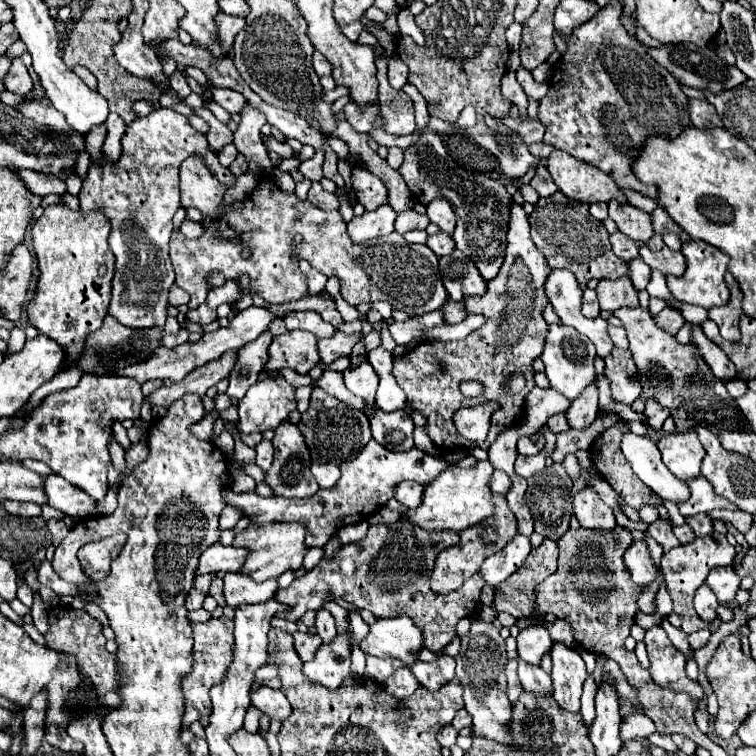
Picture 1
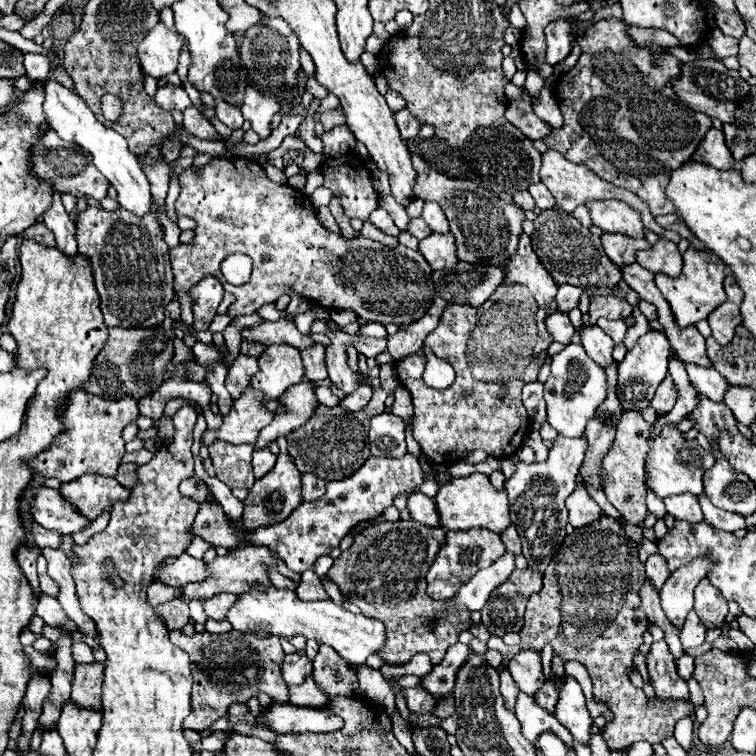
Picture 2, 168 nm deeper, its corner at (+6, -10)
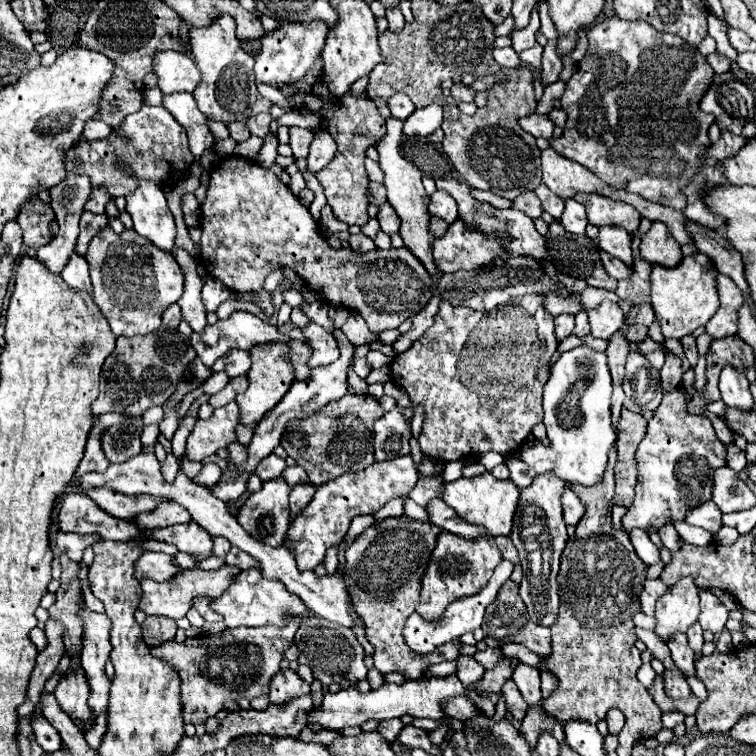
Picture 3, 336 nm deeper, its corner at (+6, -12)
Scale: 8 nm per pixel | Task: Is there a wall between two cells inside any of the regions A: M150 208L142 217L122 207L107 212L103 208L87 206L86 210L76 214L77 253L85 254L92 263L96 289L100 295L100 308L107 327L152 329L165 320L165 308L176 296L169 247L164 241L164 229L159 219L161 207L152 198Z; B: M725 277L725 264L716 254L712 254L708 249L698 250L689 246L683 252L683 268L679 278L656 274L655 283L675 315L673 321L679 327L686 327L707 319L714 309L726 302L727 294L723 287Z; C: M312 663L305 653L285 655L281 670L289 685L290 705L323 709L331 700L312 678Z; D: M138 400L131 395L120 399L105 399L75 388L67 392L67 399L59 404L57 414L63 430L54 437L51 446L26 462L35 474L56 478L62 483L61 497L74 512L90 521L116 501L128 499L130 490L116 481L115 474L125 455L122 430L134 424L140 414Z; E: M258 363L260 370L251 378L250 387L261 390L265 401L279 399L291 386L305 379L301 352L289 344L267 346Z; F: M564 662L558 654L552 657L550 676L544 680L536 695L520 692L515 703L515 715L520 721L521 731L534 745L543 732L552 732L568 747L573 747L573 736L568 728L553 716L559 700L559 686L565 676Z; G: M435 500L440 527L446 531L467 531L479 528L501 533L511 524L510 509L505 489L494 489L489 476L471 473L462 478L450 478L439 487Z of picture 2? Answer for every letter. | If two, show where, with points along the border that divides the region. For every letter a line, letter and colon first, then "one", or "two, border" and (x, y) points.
A: one
B: one
C: two, border (311, 673), (308, 673), (302, 682), (289, 686)
D: two, border (114, 477), (90, 473), (62, 483)
E: one
F: two, border (534, 695), (535, 701), (552, 713)
G: one

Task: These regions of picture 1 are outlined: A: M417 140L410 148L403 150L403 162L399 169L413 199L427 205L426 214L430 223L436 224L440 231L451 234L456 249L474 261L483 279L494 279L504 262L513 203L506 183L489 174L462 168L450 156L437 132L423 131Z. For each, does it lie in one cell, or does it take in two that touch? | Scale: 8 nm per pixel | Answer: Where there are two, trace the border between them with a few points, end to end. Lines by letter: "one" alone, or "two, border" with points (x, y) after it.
A: two, border (427, 205), (438, 197), (445, 199), (449, 203), (455, 215), (454, 230), (451, 235)

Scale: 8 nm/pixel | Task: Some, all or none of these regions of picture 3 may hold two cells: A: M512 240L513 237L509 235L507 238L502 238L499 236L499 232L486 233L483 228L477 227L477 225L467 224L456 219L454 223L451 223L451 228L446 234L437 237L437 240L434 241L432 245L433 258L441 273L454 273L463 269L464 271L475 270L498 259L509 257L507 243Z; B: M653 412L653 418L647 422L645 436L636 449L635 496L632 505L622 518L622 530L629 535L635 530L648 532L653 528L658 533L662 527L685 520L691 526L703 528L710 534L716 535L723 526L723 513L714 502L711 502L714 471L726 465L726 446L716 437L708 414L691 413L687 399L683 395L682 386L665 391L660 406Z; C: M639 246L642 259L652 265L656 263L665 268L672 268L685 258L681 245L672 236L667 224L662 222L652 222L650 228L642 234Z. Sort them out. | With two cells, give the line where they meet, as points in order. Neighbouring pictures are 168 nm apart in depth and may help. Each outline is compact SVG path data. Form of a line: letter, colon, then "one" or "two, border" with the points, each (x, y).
A: one
B: two, border (710, 501), (693, 507), (685, 515), (685, 519)
C: one

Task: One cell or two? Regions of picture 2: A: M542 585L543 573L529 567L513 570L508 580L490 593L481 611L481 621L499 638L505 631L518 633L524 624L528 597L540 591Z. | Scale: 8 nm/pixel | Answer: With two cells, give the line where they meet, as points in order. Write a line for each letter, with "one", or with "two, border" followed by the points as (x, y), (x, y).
A: one

